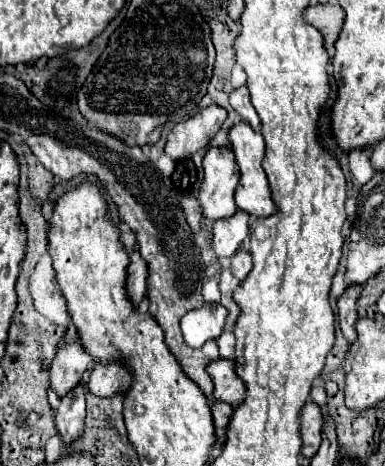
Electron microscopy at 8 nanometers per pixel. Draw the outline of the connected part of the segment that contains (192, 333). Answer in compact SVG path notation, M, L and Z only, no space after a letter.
M204 304L182 320L184 340L192 348L200 348L206 340L216 340L224 330L226 308L222 304Z

